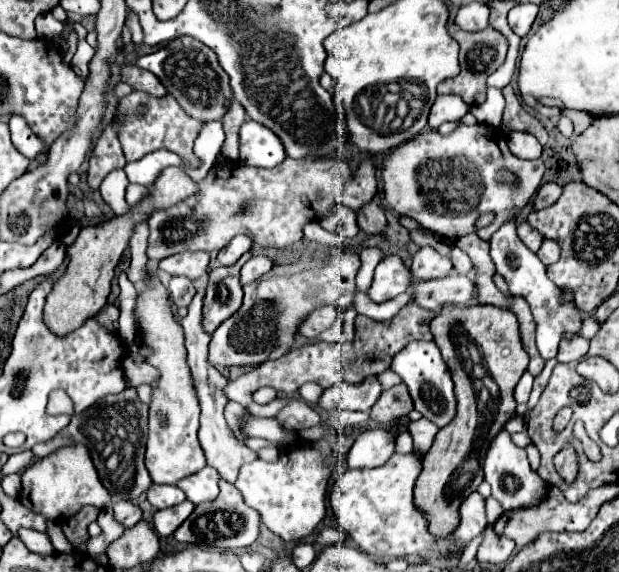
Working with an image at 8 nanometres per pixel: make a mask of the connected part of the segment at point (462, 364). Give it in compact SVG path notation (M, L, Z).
M444 305L434 319L430 321L430 333L434 335L434 343L442 351L442 359L446 361L452 381L454 381L454 395L456 395L456 417L450 425L442 427L424 455L424 469L414 487L414 503L418 509L426 513L428 529L434 535L446 537L458 525L458 507L460 503L478 489L484 481L482 461L486 457L486 449L490 441L506 427L510 419L516 417L516 401L514 401L514 387L520 381L522 373L528 367L528 353L522 347L520 331L516 315L508 309L500 309L494 305Z

